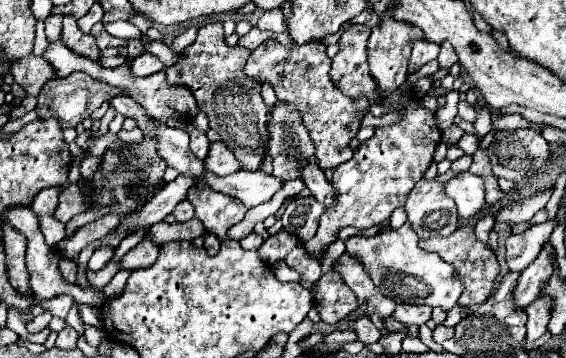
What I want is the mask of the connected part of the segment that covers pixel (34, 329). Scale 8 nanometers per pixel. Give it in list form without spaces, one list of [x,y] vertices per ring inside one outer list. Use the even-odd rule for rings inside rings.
[[[45,310],[42,314],[35,317],[31,322],[28,322],[26,324],[26,329],[30,334],[41,332],[49,325],[52,318],[53,315],[48,310]]]

